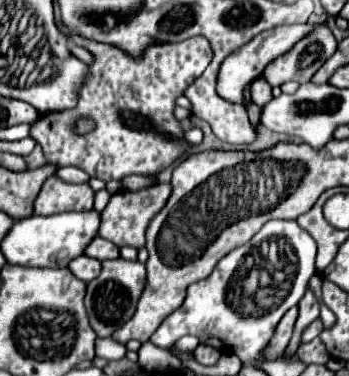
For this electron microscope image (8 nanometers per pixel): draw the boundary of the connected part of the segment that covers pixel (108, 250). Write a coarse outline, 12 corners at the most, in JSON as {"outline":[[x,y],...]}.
{"outline":[[100,236],[86,246],[84,254],[102,260],[118,258],[120,250]]}

